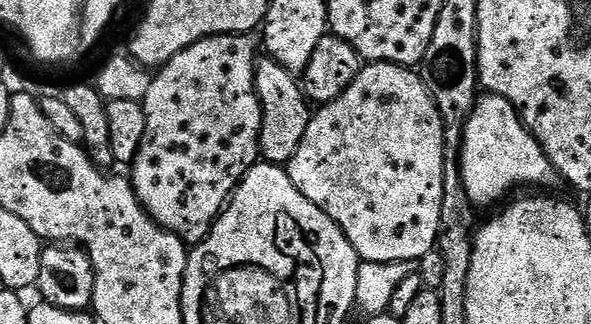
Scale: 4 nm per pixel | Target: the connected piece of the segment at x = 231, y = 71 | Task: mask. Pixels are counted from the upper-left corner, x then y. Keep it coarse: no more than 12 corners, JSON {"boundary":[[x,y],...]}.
{"boundary":[[255,43],[154,72],[139,204],[203,242],[260,162]]}

